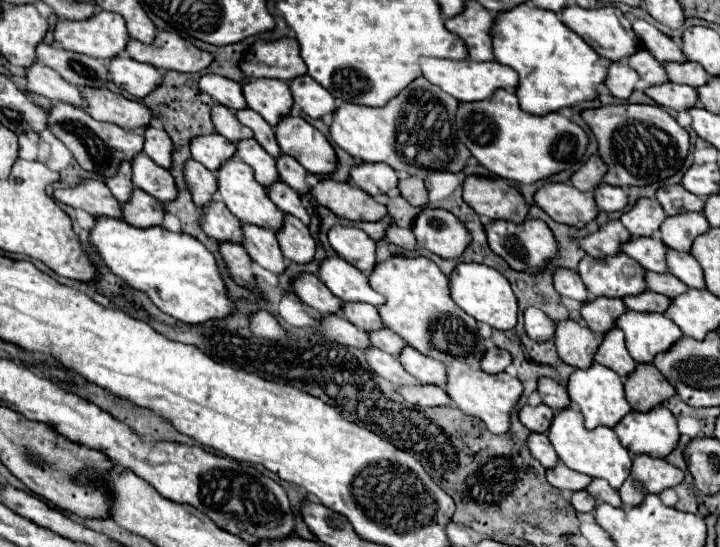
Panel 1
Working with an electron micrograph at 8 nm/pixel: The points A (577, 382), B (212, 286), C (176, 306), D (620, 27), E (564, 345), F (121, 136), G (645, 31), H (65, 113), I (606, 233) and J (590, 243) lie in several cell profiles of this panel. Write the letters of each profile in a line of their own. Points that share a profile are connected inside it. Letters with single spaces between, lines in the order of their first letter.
A
B C
D
E
F H
G
I J

